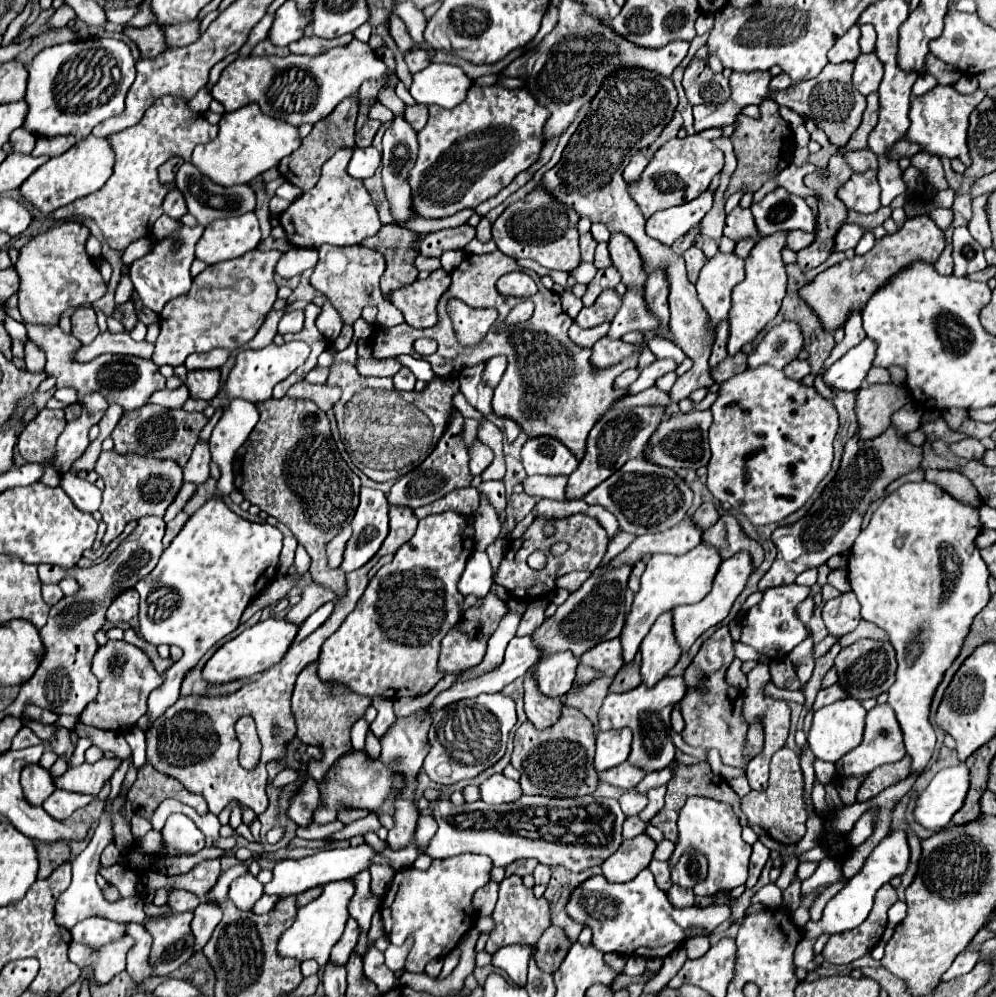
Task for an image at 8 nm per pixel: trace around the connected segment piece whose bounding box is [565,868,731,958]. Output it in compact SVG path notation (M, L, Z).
M647 868L625 884L611 884L603 876L585 880L579 888L573 890L565 910L573 920L593 930L593 944L597 950L643 958L665 958L687 940L691 928L699 926L705 930L705 936L709 936L715 926L729 920L731 916L729 906L675 908L667 900L667 894L657 888L653 874Z

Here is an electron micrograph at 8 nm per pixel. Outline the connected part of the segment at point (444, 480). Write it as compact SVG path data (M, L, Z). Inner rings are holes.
M455 412L451 424L447 426L445 434L441 436L441 440L439 440L437 448L431 452L431 456L421 466L417 466L415 470L401 476L393 484L387 498L389 498L389 504L421 508L421 506L427 506L427 504L439 500L441 496L449 494L451 490L471 486L471 480L473 480L473 476L469 472L469 446L463 442L463 416L459 412Z

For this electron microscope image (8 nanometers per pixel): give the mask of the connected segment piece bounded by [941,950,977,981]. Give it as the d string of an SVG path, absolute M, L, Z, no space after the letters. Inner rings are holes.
M961 952L957 958L955 958L955 962L951 964L951 968L942 975L941 981L949 981L951 978L957 978L957 976L961 976L961 974L967 974L973 966L975 966L975 962L977 962L977 952Z

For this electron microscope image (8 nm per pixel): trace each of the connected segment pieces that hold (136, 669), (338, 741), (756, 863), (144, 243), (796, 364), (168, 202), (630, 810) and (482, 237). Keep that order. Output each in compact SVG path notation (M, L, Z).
M109 640L107 646L101 646L97 650L93 656L93 674L99 680L99 694L81 712L81 722L115 732L133 728L133 724L147 712L149 694L163 682L163 676L153 668L149 658L139 648L125 644L123 640Z
M317 662L309 664L297 678L295 692L293 692L293 714L297 722L297 738L303 744L315 744L323 750L323 758L319 764L309 764L309 776L321 784L331 770L333 762L351 750L351 726L365 716L365 710L371 706L371 698L341 692L341 694L329 694L329 684L325 686L317 678Z
M757 840L753 844L753 854L751 854L751 862L749 862L749 878L745 882L747 888L755 886L755 882L759 880L759 874L761 874L763 866L765 866L765 862L767 862L767 858L769 858L769 848L763 846L763 844L759 844L759 840Z
M153 236L143 237L131 243L122 255L122 263L124 265L131 265L135 260L143 257L151 248L153 248L155 239Z
M793 360L791 364L785 366L785 376L793 380L803 380L807 374L811 374L811 366L807 360Z
M177 188L169 190L169 194L165 196L163 210L165 210L165 214L167 214L167 216L171 216L171 218L175 218L175 220L177 220L177 218L181 218L183 214L187 214L185 198L183 198L183 194L181 194Z
M635 790L623 792L623 796L619 798L619 806L625 816L637 816L647 806L647 802L647 794L637 794Z
M481 218L481 222L477 224L477 240L479 242L489 242L491 240L491 222L487 218Z

